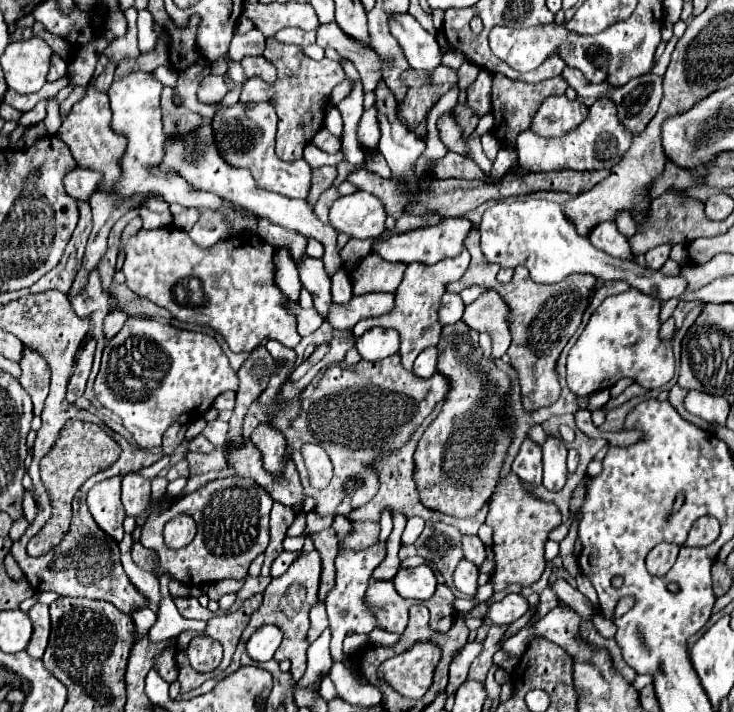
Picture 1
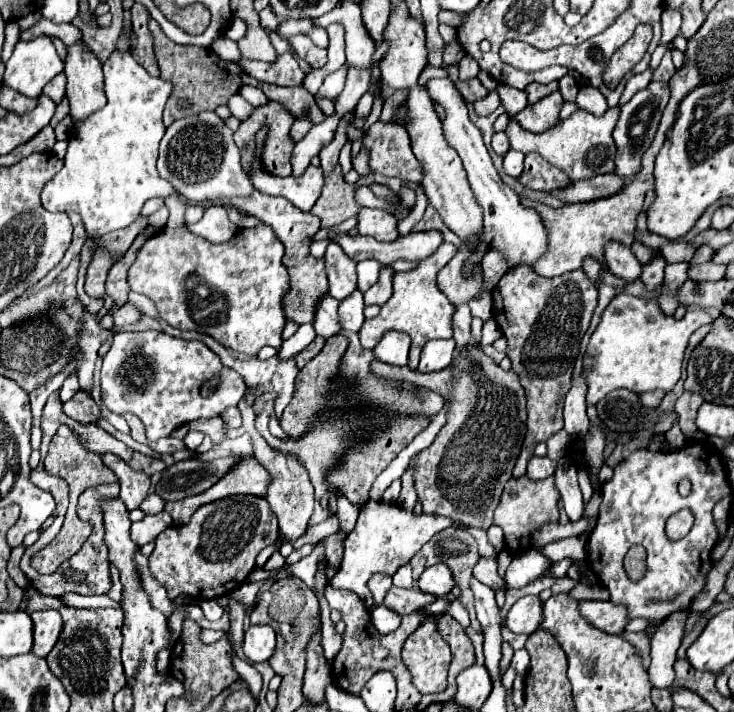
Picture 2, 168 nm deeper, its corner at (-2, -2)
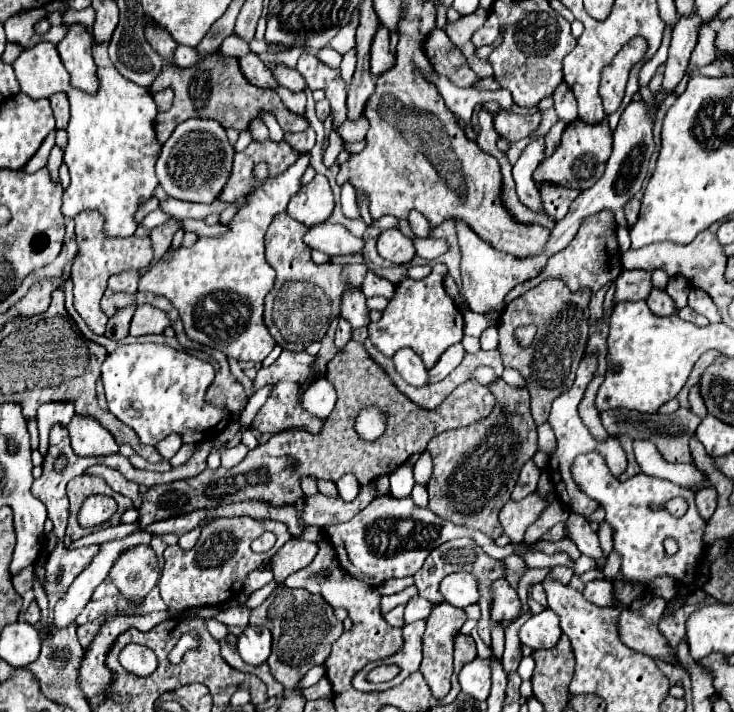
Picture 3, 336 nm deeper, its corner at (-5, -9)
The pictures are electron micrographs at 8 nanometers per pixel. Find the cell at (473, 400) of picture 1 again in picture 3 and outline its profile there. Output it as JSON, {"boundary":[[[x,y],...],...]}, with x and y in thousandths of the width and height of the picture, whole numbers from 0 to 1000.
{"boundary":[[[680,531],[674,542],[666,542],[666,548],[677,559],[677,570],[666,581],[666,587],[661,587],[658,593],[647,593],[642,598],[609,604],[593,612],[582,624],[582,635],[590,643],[590,666],[582,680],[582,691],[584,691],[587,719],[620,736],[634,736],[634,739],[658,744],[666,756],[674,758],[685,750],[685,742],[680,733],[680,716],[691,705],[691,674],[704,674],[710,654],[718,646],[723,646],[723,640],[732,635],[732,604],[729,604],[732,598],[721,576],[721,551],[715,545],[696,545]]]}

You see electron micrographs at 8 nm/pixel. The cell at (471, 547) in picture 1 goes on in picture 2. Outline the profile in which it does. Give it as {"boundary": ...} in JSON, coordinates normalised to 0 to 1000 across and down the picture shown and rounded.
{"boundary":[[[654,782],[651,791],[646,794],[646,810],[665,822],[665,824],[673,824],[673,827],[687,827],[687,813],[678,810],[678,802],[676,802],[676,785],[673,782]]]}

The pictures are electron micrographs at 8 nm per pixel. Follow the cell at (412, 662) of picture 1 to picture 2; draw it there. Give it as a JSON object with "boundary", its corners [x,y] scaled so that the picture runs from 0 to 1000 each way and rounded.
{"boundary":[[[580,872],[550,903],[548,928],[572,973],[599,973],[608,965],[613,909],[597,892],[591,872]]]}

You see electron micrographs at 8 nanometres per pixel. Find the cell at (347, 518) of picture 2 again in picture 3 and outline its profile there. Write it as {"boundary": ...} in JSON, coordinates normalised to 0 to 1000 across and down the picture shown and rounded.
{"boundary":[[[470,666],[467,671],[462,671],[456,677],[456,683],[462,685],[462,697],[467,702],[481,702],[489,694],[489,685],[492,685],[489,677],[486,677],[486,671],[481,666]]]}

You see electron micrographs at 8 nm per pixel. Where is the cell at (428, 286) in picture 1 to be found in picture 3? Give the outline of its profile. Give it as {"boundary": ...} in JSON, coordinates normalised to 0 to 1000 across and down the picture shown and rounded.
{"boundary":[[[593,371],[584,388],[574,393],[554,390],[546,399],[541,399],[538,419],[522,435],[519,449],[503,455],[503,478],[514,486],[514,492],[533,503],[541,492],[560,489],[565,497],[571,497],[571,503],[579,508],[584,520],[614,483],[628,480],[631,441],[604,404],[606,385],[609,376],[604,371]]]}

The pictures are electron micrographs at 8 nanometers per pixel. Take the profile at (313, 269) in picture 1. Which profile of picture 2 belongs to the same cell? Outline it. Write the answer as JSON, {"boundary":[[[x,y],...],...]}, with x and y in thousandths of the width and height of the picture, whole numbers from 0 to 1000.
{"boundary":[[[450,412],[439,414],[431,426],[431,442],[428,442],[428,462],[431,471],[447,476],[458,468],[463,468],[463,454],[460,454],[460,420],[455,420]]]}

